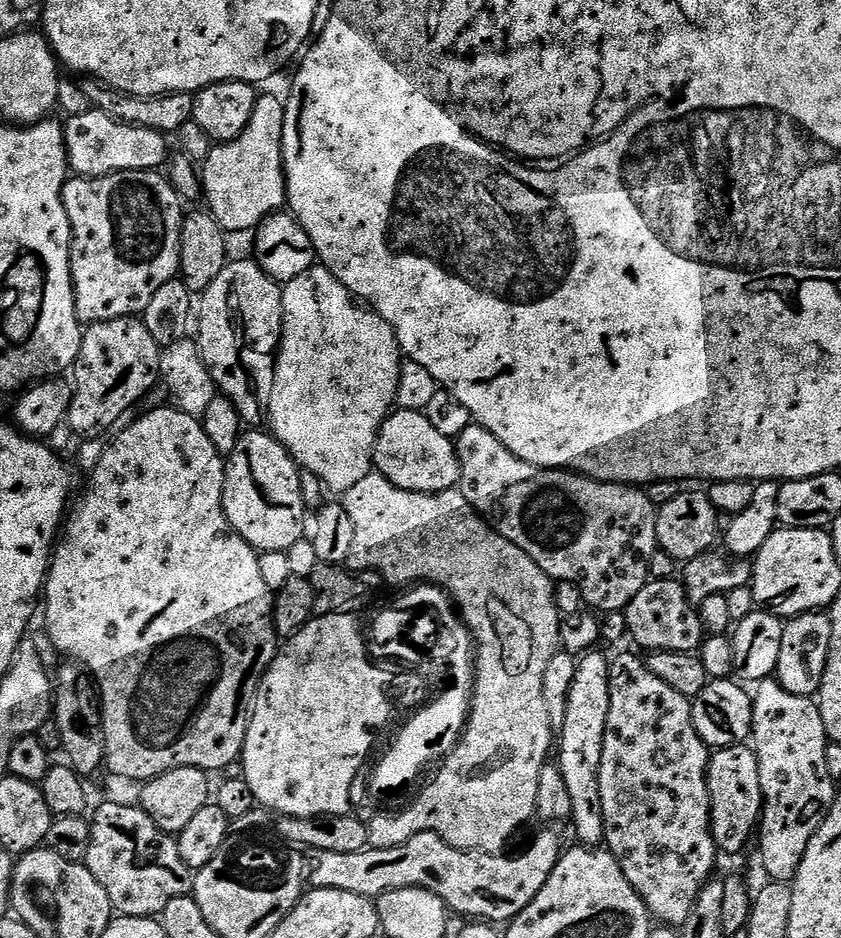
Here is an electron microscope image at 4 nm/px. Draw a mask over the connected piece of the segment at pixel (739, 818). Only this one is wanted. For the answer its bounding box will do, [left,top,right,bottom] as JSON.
[708,743,764,856]

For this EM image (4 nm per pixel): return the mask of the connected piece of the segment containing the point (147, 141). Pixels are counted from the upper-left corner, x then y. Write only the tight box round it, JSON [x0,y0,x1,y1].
[64,111,169,178]

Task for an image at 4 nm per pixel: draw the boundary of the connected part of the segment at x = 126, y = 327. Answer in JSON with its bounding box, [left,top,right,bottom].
[66,316,162,438]

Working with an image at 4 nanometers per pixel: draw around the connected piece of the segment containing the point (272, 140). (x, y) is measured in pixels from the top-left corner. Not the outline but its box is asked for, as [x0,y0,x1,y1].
[202,95,286,233]

